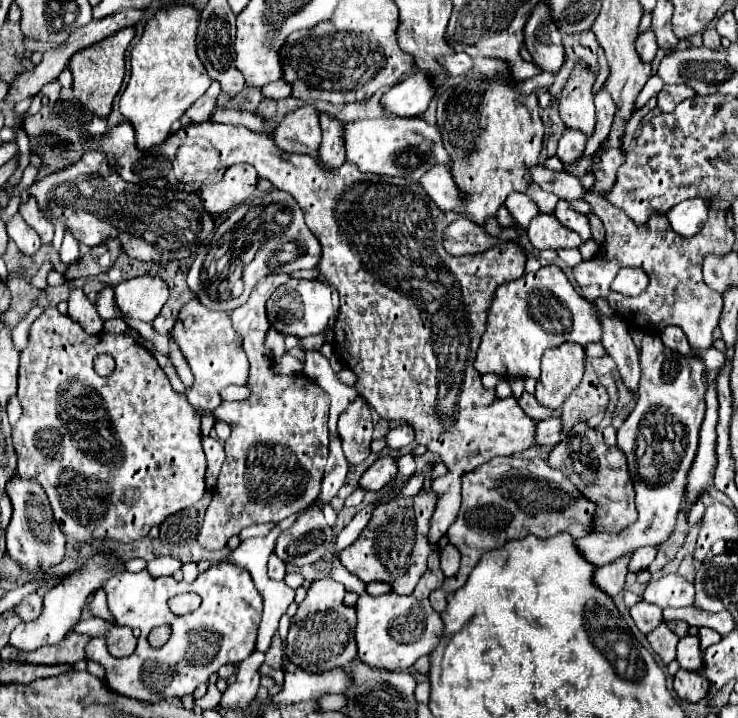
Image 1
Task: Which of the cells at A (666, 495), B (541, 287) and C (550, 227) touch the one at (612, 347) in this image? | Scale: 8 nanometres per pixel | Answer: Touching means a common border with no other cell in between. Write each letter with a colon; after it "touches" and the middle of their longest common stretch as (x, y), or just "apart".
A: touches (640, 372)
B: touches (601, 326)
C: apart

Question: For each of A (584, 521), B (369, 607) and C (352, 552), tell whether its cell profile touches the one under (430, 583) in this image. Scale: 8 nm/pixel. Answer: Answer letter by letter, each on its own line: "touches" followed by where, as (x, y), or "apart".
A: touches (436, 588)
B: touches (418, 598)
C: touches (425, 571)

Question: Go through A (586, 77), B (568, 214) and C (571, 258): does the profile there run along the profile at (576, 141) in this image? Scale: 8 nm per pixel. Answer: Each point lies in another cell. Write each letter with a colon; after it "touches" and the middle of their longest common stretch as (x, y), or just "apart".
A: touches (577, 128)
B: apart
C: apart

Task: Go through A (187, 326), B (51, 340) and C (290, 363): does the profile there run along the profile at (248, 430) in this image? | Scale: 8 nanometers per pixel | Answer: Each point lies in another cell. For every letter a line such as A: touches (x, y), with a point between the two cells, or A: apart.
A: touches (242, 347)
B: touches (206, 462)
C: touches (281, 373)

